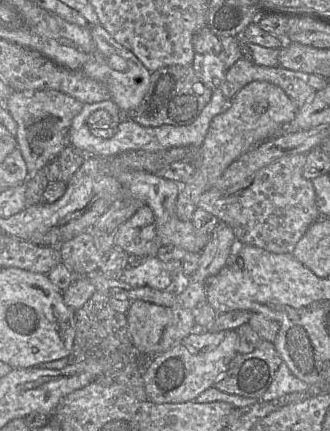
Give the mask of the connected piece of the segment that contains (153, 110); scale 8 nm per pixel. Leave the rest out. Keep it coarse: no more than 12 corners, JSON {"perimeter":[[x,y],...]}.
{"perimeter":[[192,65],[151,72],[127,117],[143,126],[186,126],[213,90]]}

